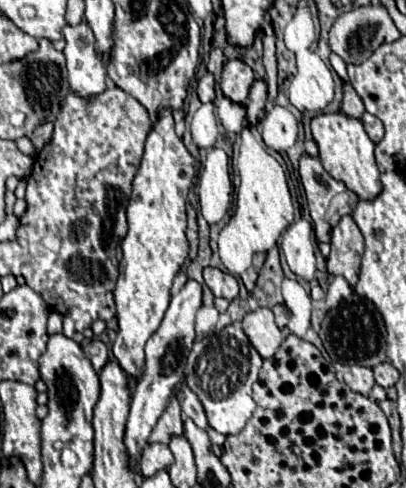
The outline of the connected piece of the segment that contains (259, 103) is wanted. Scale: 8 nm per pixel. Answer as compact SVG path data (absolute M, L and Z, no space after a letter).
M256 79L250 87L250 95L248 95L248 101L246 101L250 125L256 125L262 119L264 107L266 107L266 81Z

